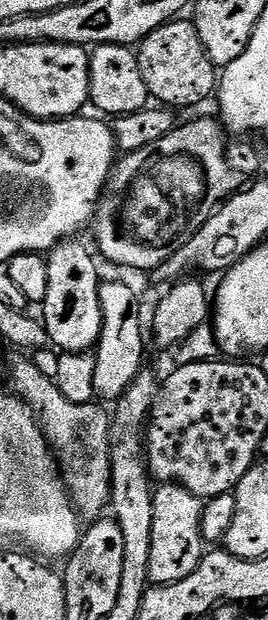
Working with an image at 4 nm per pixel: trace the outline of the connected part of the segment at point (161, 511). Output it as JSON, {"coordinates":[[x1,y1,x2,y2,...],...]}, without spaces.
{"coordinates":[[159,484,153,498,153,538,149,542,148,581,155,586,189,578,203,560,205,541,201,530,204,501,179,484]]}

